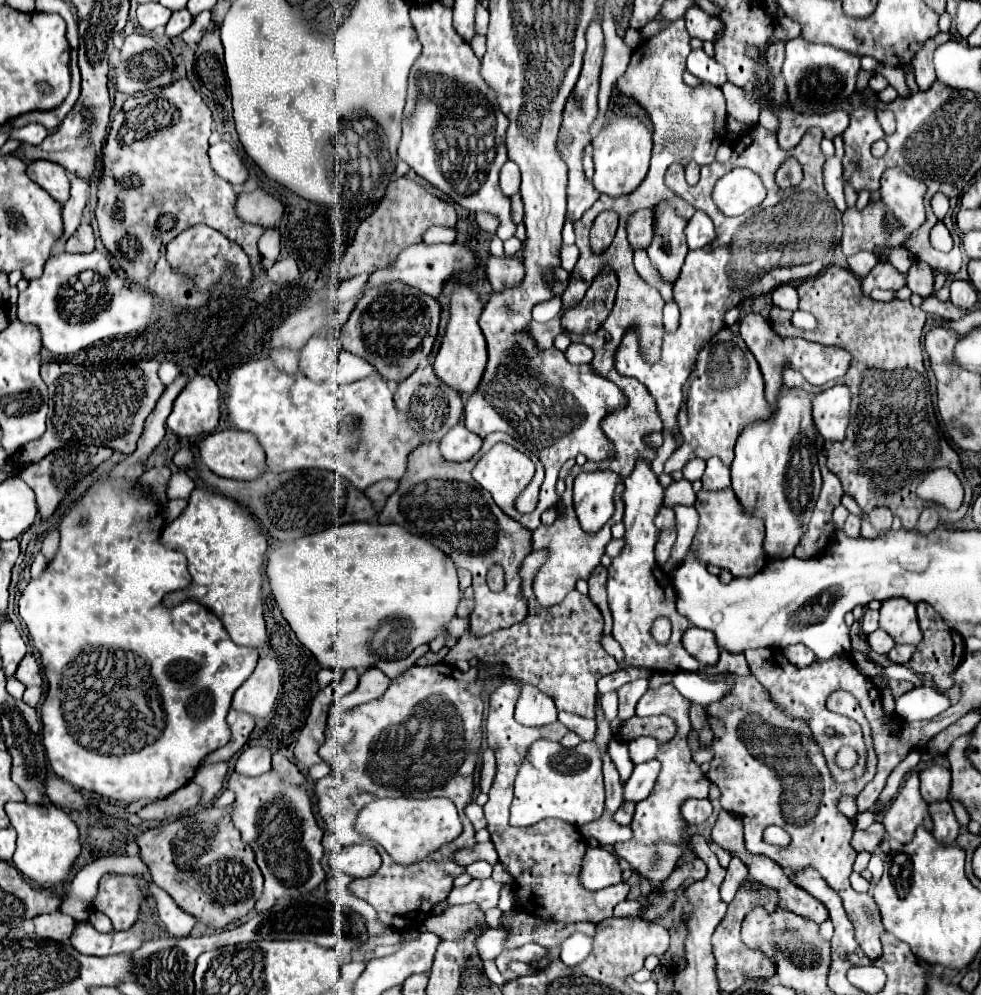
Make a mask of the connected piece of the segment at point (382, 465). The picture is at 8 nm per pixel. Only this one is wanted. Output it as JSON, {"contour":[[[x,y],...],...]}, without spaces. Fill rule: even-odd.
{"contour":[[[263,358],[247,362],[231,372],[225,406],[235,428],[257,436],[267,454],[267,468],[271,472],[323,468],[347,478],[357,490],[365,490],[385,478],[401,480],[409,452],[423,442],[423,436],[411,428],[407,416],[395,408],[393,394],[381,376],[367,376],[347,386],[329,386],[311,382],[305,374],[289,376],[275,368],[269,358]]]}

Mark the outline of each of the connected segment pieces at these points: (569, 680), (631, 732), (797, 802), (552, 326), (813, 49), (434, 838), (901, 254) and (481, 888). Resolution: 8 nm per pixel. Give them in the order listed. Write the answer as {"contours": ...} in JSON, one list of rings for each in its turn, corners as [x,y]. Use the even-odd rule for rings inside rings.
{"contours":[[[[547,548],[531,552],[521,568],[521,589],[529,598],[529,616],[521,624],[493,632],[489,636],[477,638],[469,630],[459,638],[459,642],[449,650],[445,662],[449,660],[471,660],[491,656],[491,664],[509,668],[509,676],[521,684],[533,684],[547,696],[551,696],[559,710],[575,712],[585,718],[595,718],[597,704],[597,680],[605,674],[613,674],[619,666],[617,660],[605,652],[601,646],[603,616],[599,608],[581,592],[569,592],[559,604],[543,608],[533,594],[535,572],[547,562]]],[[[651,716],[651,718],[631,718],[623,722],[619,730],[619,738],[625,742],[631,742],[639,736],[653,736],[661,742],[669,742],[677,734],[677,724],[671,718],[665,716]]],[[[735,676],[735,684],[727,696],[705,706],[707,726],[715,734],[711,744],[701,744],[697,730],[689,734],[689,748],[693,752],[707,748],[713,752],[711,770],[707,778],[721,790],[721,806],[745,822],[745,848],[751,854],[763,854],[775,860],[789,872],[799,872],[799,868],[815,868],[823,880],[841,896],[845,912],[855,928],[855,940],[863,948],[865,955],[874,960],[882,955],[881,934],[885,928],[881,924],[879,906],[871,894],[859,894],[849,884],[849,874],[853,872],[855,850],[849,840],[853,834],[853,820],[839,814],[837,798],[843,794],[859,794],[867,782],[875,776],[877,756],[871,744],[871,728],[849,692],[835,692],[826,702],[831,712],[843,714],[863,728],[863,738],[867,746],[867,770],[861,778],[851,782],[835,782],[831,776],[821,748],[815,744],[811,730],[805,720],[795,720],[787,716],[773,700],[771,694],[753,678]],[[767,826],[781,826],[791,836],[787,848],[773,848],[763,842],[763,830]]],[[[555,318],[555,320],[545,322],[545,324],[531,322],[529,332],[539,342],[541,348],[549,348],[551,346],[551,332],[563,332],[563,324],[561,324],[561,318]]],[[[801,38],[787,42],[787,56],[783,62],[783,76],[787,96],[793,108],[811,114],[827,114],[839,108],[855,92],[861,58],[827,44],[813,44]]],[[[383,798],[365,806],[355,822],[357,830],[371,840],[377,840],[387,854],[399,864],[411,864],[439,846],[455,840],[461,834],[457,808],[447,798]]],[[[895,248],[895,250],[891,250],[889,256],[887,256],[887,260],[907,278],[909,268],[911,268],[911,254],[907,252],[907,248]]],[[[493,878],[485,880],[473,879],[469,884],[463,887],[454,887],[451,894],[447,896],[447,906],[453,904],[479,904],[481,910],[489,910],[497,906],[501,890],[505,884],[495,882]]]]}

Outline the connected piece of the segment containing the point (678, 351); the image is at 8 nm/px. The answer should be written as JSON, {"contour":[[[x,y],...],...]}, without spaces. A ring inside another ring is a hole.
{"contour":[[[753,126],[749,132],[739,134],[733,142],[733,162],[713,162],[701,168],[701,180],[697,186],[689,186],[685,182],[685,166],[671,164],[665,176],[665,184],[671,190],[679,190],[679,196],[693,204],[697,210],[703,210],[715,224],[717,238],[701,250],[690,250],[677,280],[673,286],[673,297],[681,308],[679,328],[675,332],[663,334],[661,358],[655,364],[649,364],[641,356],[639,334],[637,328],[631,326],[621,340],[621,346],[615,352],[615,370],[621,376],[633,376],[647,386],[651,396],[657,400],[657,410],[663,416],[665,430],[677,438],[679,422],[677,414],[683,404],[683,384],[687,382],[697,352],[707,344],[707,340],[725,328],[723,314],[735,308],[743,298],[757,298],[761,290],[775,290],[781,284],[807,280],[825,270],[835,254],[835,248],[841,240],[841,212],[831,204],[825,188],[823,188],[823,164],[825,154],[821,152],[823,132],[819,128],[807,130],[803,140],[793,150],[779,150],[777,136],[771,130],[761,126]],[[795,158],[801,166],[805,166],[805,178],[801,186],[793,190],[781,190],[775,184],[775,172],[783,160]],[[743,166],[761,176],[767,198],[761,206],[751,212],[727,218],[723,216],[711,200],[711,192],[715,182],[727,174],[729,170]]]}

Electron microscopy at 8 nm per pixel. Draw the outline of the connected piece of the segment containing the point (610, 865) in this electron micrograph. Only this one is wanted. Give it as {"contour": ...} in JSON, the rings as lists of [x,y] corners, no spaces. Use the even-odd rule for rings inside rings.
{"contour":[[[603,846],[587,848],[587,852],[583,856],[583,864],[581,864],[579,884],[583,884],[583,888],[595,892],[595,890],[613,886],[617,882],[621,882],[619,860]]]}

